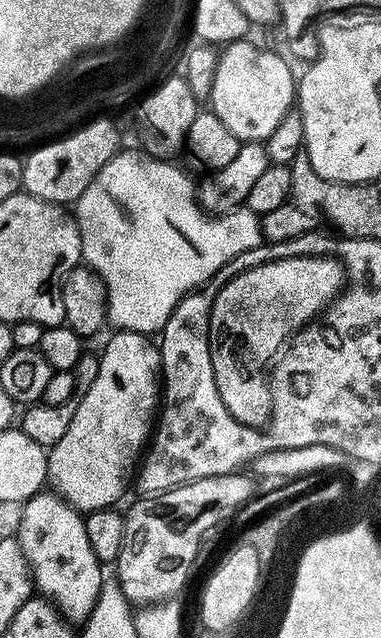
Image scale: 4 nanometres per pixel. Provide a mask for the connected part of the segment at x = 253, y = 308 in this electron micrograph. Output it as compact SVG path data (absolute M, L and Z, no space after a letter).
M305 256L272 260L249 268L221 288L212 306L209 326L210 353L221 401L238 422L252 430L260 430L268 425L273 412L268 383L269 364L286 346L284 345L286 342L288 344L302 328L321 315L321 312L341 293L344 285L345 272L337 257Z

